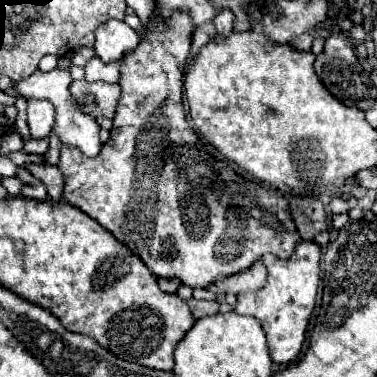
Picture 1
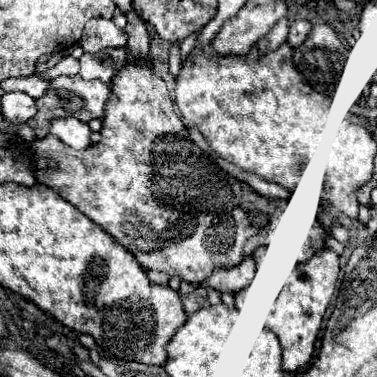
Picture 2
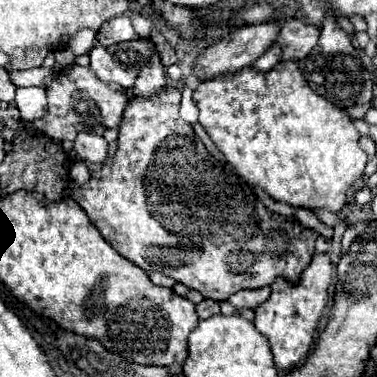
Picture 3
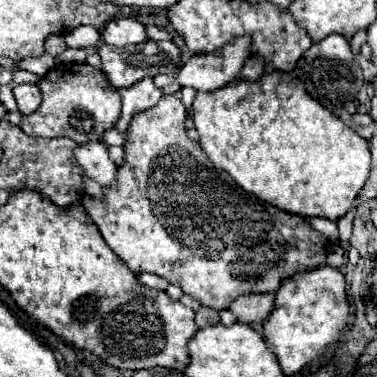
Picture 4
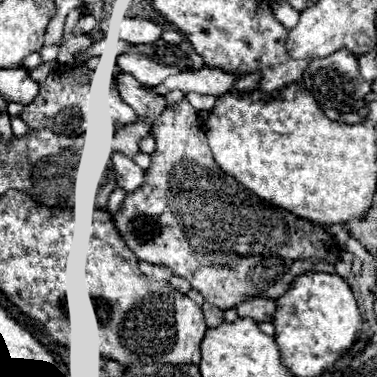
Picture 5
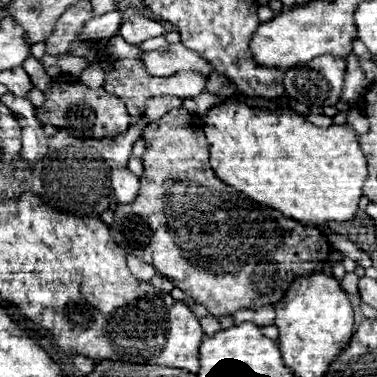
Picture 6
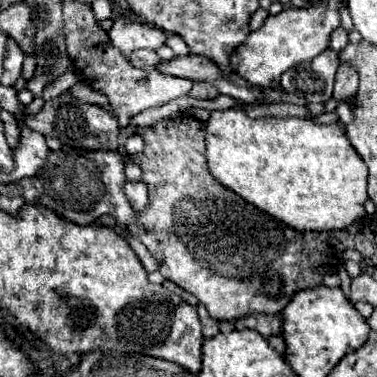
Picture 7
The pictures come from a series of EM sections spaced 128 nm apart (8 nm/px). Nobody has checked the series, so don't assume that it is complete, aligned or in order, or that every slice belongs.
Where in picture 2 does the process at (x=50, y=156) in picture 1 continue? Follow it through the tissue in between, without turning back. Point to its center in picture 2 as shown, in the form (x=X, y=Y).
(x=70, y=97)

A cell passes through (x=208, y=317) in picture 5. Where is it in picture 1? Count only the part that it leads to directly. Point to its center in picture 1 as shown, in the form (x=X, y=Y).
(x=200, y=309)

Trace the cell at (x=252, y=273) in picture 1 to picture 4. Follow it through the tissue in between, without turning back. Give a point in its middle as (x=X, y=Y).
(x=250, y=308)

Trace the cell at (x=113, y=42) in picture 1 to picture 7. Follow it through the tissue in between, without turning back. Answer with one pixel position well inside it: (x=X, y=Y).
(x=128, y=37)

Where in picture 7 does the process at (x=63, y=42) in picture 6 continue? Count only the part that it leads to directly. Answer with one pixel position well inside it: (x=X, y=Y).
(x=131, y=90)

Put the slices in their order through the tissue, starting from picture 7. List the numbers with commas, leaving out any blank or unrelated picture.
7, 6, 5, 4, 3, 2, 1

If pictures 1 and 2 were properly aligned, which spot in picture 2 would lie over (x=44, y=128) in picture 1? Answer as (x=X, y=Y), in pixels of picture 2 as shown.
(x=26, y=120)

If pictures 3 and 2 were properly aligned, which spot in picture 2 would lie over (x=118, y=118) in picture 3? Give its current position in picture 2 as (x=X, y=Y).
(x=107, y=115)

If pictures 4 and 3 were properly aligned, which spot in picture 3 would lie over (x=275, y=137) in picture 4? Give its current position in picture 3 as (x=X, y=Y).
(x=276, y=133)

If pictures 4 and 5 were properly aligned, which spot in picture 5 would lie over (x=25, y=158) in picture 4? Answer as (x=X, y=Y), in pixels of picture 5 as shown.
(x=19, y=157)

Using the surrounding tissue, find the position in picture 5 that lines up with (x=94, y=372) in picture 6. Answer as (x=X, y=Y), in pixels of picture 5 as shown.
(x=111, y=371)

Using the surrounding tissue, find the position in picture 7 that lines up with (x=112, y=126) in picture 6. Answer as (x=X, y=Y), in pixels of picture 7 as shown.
(x=103, y=126)

